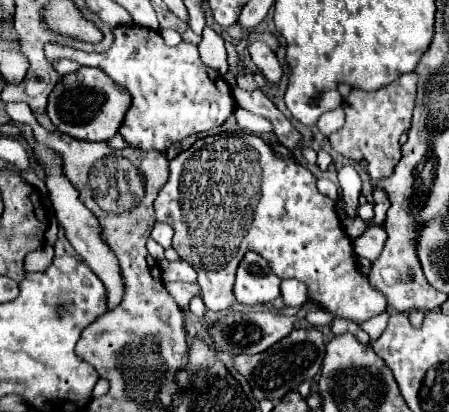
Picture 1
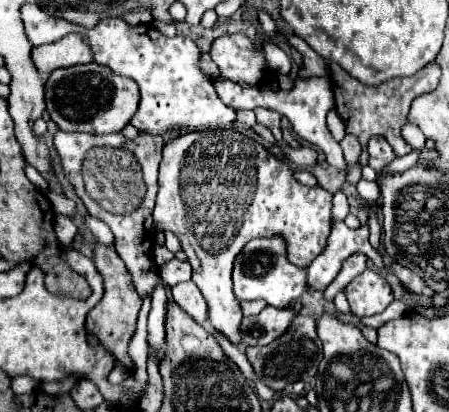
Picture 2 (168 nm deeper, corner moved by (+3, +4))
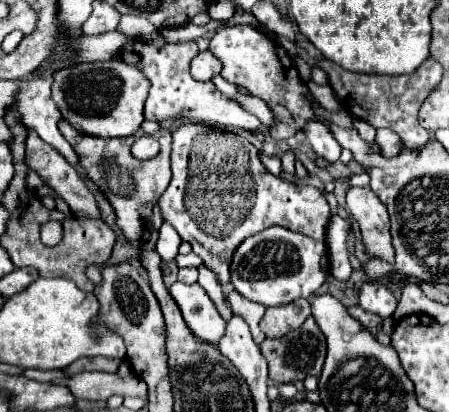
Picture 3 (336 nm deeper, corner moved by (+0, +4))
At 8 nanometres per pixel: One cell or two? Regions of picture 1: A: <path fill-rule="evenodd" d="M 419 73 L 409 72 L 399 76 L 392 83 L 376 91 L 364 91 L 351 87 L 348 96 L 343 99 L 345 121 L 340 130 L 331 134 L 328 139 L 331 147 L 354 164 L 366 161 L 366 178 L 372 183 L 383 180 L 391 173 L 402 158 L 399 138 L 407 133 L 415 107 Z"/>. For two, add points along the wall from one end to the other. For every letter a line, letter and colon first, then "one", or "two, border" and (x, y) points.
A: one

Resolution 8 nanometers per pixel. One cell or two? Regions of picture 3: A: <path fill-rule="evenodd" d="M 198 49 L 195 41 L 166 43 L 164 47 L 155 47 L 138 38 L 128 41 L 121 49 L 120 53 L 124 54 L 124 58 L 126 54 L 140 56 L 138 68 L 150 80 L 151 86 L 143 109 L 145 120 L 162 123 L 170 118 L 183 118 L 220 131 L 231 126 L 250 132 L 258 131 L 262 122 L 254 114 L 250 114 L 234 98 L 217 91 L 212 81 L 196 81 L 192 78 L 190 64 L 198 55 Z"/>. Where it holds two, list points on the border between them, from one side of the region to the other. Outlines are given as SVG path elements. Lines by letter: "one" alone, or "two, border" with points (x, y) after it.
A: one

